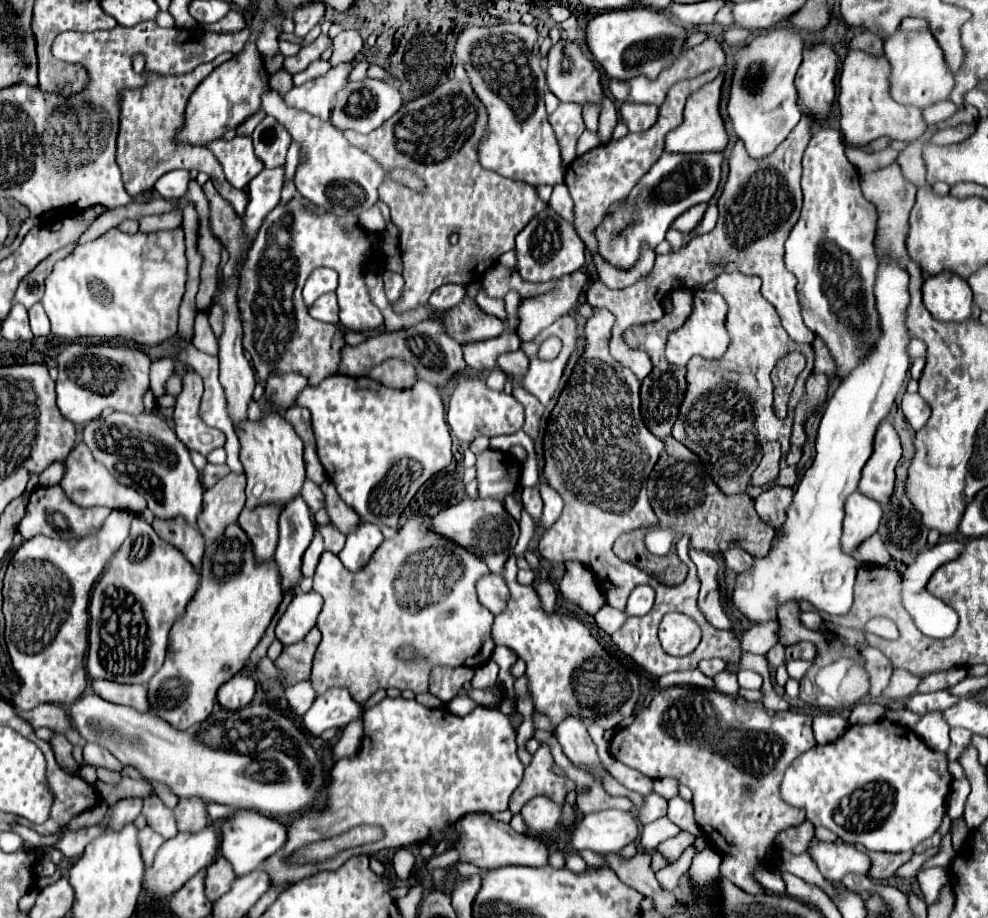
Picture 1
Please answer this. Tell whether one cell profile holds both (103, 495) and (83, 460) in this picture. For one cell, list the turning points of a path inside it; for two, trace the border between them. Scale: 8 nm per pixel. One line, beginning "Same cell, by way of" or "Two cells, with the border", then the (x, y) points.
Same cell, by way of (98, 476)

